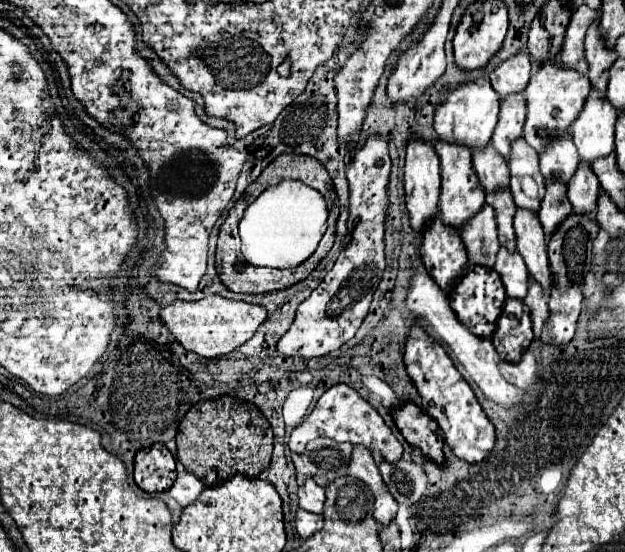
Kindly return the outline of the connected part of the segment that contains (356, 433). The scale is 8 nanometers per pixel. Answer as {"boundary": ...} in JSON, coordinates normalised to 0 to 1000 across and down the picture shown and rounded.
{"boundary":[[[536,696],[530,699],[504,732],[501,746],[466,783],[462,793],[462,812],[472,822],[485,822],[488,808],[494,797],[504,793],[533,793],[536,801],[562,801],[562,804],[578,804],[587,815],[600,819],[600,826],[613,830],[622,841],[632,841],[642,833],[645,826],[645,808],[638,804],[638,797],[629,790],[629,783],[622,779],[622,772],[613,764],[613,757],[606,754],[606,746],[584,728],[562,699],[555,696]]]}

